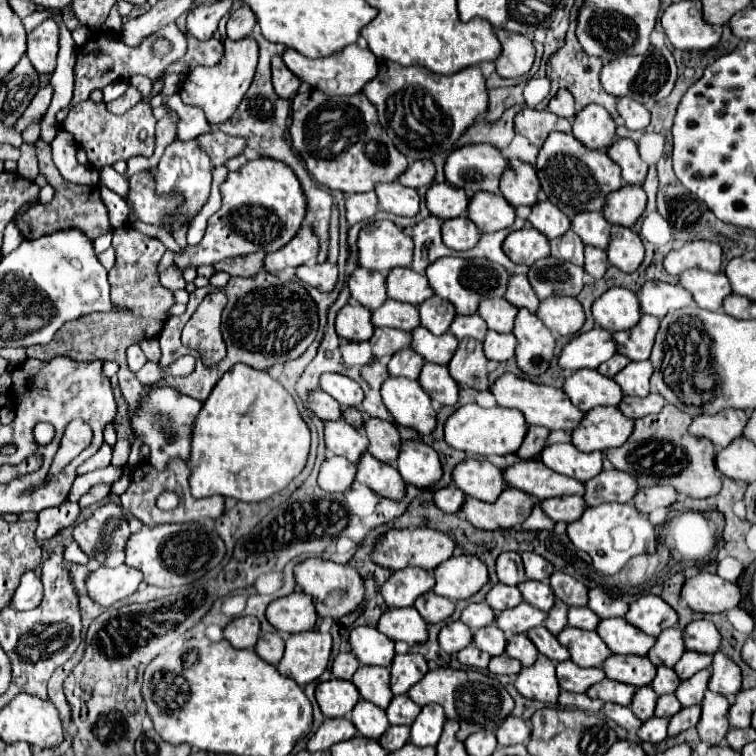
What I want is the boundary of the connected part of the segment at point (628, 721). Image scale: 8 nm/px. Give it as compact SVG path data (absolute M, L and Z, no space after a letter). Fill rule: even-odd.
M607 702L607 704L603 704L603 714L607 718L611 718L613 722L617 722L625 730L637 730L641 726L641 720L637 720L627 706L619 706L619 704L609 704Z

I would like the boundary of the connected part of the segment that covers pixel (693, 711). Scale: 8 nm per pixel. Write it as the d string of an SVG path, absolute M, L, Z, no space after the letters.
M689 706L689 708L681 708L675 716L669 718L669 736L677 736L679 732L695 726L699 722L701 716L701 706Z

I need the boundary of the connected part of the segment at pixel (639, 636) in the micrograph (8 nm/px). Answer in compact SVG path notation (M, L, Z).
M605 618L597 626L597 634L609 646L613 654L637 654L645 656L655 644L653 636L643 634L639 628L631 626L625 618Z

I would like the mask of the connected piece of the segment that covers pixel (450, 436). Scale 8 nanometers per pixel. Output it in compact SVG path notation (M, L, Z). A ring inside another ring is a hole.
M465 404L445 420L443 430L445 430L445 442L451 448L463 450L465 454L471 456L489 456L489 454L513 454L515 448L519 448L523 442L527 424L523 414L519 414L517 410L501 406L481 408L477 404Z

